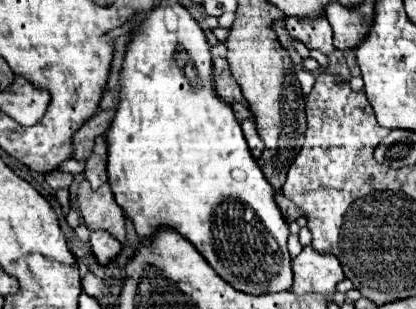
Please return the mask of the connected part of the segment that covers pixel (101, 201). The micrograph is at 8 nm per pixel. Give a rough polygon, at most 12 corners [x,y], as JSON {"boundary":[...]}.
{"boundary":[[83,180],[77,208],[89,230],[125,242],[125,218],[109,184]]}

